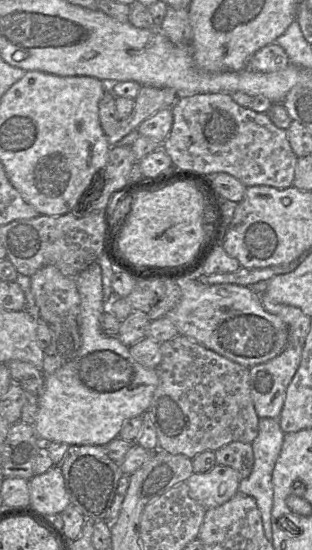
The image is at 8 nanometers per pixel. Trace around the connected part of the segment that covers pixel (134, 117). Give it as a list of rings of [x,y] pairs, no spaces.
[[[142,86],[135,98],[135,107],[126,119],[120,120],[116,131],[108,136],[111,146],[116,145],[122,138],[137,130],[147,118],[165,108],[172,108],[179,95],[171,88]]]

